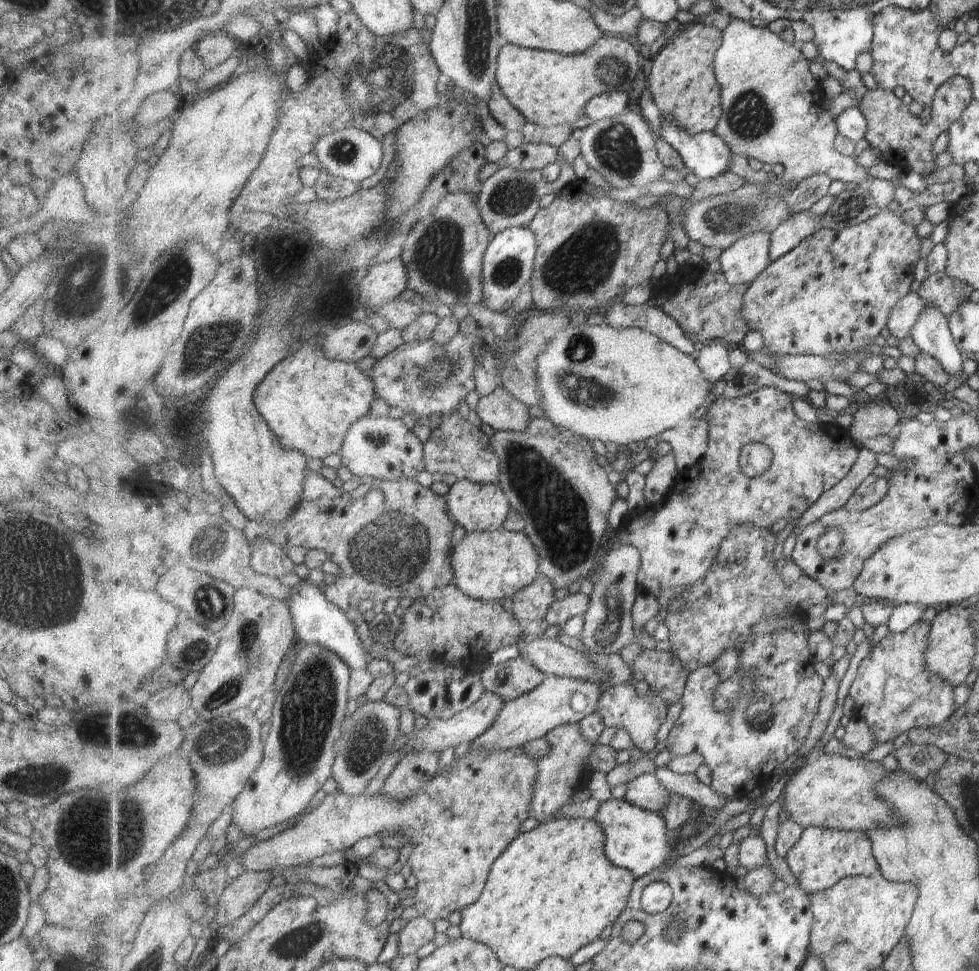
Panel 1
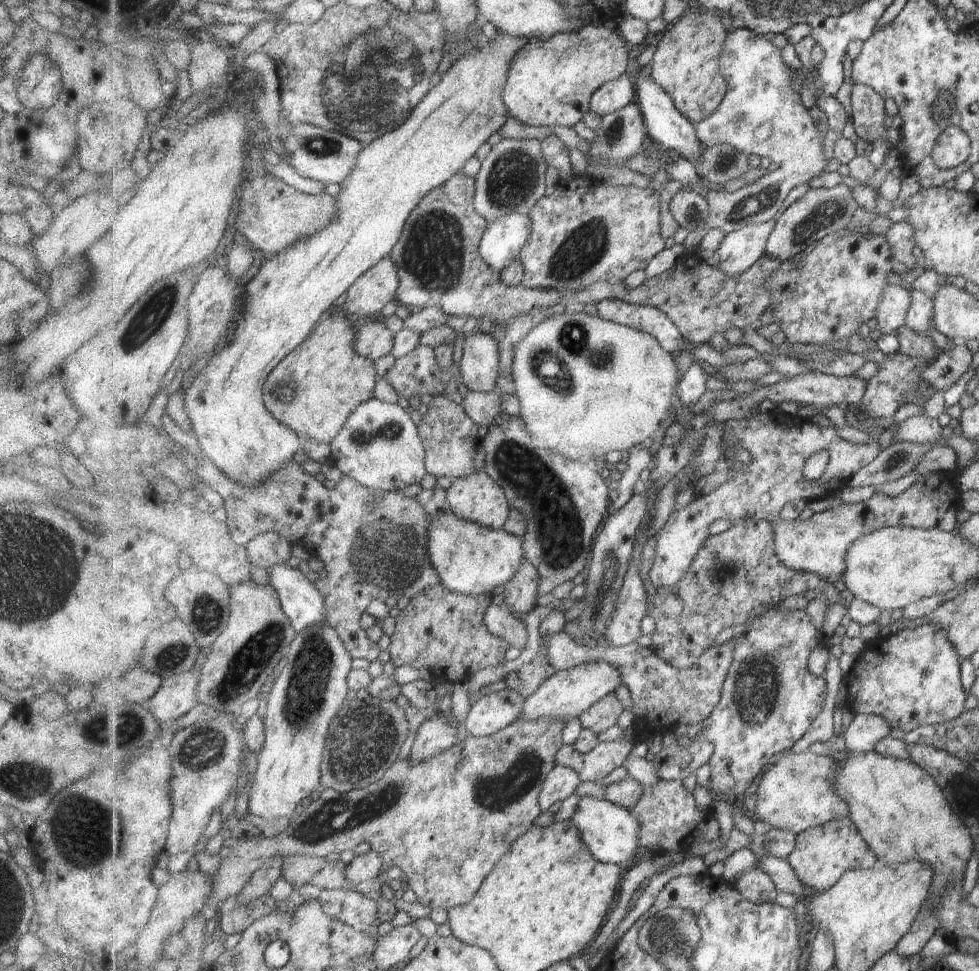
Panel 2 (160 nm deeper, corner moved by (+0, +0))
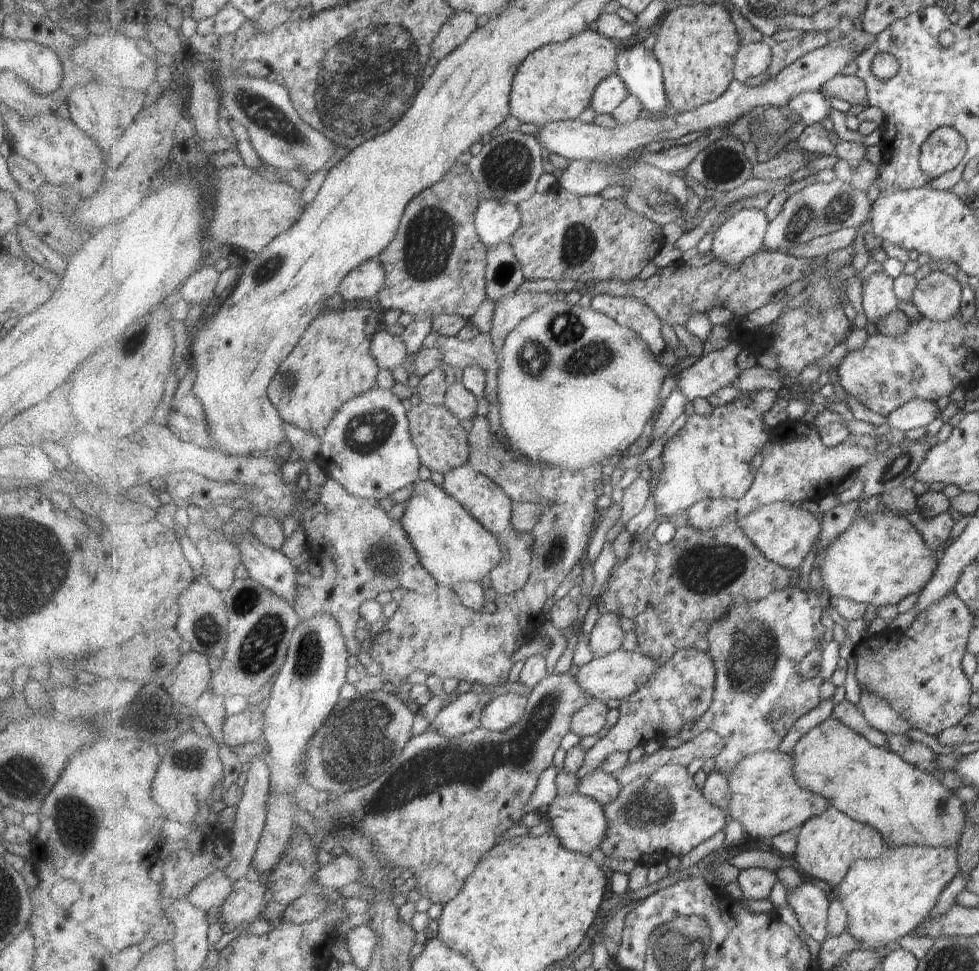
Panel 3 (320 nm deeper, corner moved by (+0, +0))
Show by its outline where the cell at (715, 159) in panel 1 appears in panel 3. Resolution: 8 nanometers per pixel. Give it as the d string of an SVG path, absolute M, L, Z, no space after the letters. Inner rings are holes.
M619 44L618 56L618 75L625 81L629 87L630 94L639 97L645 108L645 113L653 113L656 115L664 115L663 112L669 104L666 88L664 85L664 76L662 73L661 63L657 60L653 50L649 50L640 45L625 46Z

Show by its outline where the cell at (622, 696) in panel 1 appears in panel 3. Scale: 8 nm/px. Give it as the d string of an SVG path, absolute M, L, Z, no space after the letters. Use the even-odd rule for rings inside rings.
M592 699L588 705L574 714L570 731L581 738L603 734L607 724L607 714L609 714L609 708L605 706L604 701Z

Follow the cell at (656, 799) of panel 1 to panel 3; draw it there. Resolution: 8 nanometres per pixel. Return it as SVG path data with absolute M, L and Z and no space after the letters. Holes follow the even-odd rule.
M601 769L591 771L584 780L578 779L577 791L599 801L599 804L602 804L603 807L617 799L622 791L623 785L617 782L617 779L611 773L606 773Z

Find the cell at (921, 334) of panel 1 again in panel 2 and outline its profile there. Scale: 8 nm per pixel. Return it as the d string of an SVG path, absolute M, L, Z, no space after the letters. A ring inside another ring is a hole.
M908 290L911 304L905 314L905 324L909 332L915 332L923 338L930 338L930 329L933 326L933 300L917 290Z

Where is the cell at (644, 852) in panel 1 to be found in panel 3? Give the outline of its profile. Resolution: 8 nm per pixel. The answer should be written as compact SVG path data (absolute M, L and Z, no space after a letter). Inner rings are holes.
M577 790L566 796L556 795L554 801L547 805L549 812L543 814L544 820L552 820L552 829L562 842L563 846L575 852L583 852L588 855L595 848L601 848L606 842L606 836L610 835L610 822L606 819L605 808L599 801L590 796L579 793Z

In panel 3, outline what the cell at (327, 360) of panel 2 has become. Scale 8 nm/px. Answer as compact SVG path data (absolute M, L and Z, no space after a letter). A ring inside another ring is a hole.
M333 308L319 316L268 389L283 420L303 431L323 434L345 402L374 389L380 368L370 348L380 326L381 314L373 308Z

